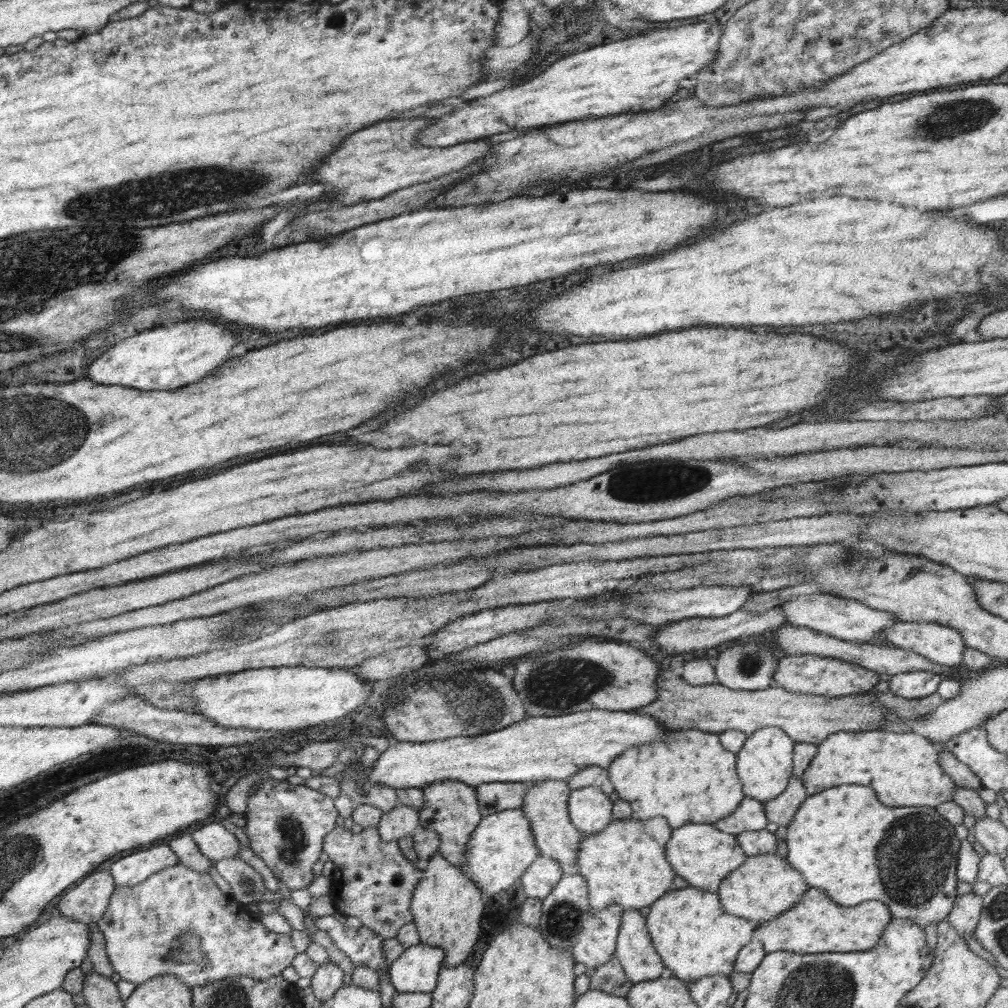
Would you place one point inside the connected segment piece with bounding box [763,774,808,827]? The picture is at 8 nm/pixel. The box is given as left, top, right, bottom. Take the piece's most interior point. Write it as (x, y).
(780, 810)

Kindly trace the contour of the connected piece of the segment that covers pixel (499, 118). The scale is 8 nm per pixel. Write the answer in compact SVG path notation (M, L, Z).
M704 21L680 28L666 28L662 32L656 30L644 36L570 54L520 86L476 98L450 116L438 118L438 122L418 134L418 142L422 146L456 146L458 142L474 141L512 128L558 124L586 116L620 114L626 110L640 112L654 106L658 108L678 92L680 80L695 78L703 68L712 64L719 51L722 33L723 28L718 23Z

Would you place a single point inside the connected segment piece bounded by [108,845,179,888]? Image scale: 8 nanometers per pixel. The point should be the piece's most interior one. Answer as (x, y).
(130, 870)

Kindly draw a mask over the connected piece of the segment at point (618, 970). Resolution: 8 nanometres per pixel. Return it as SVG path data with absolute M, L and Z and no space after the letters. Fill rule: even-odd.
M615 956L610 957L606 964L601 964L594 969L590 982L592 990L601 990L621 997L625 997L633 985Z

